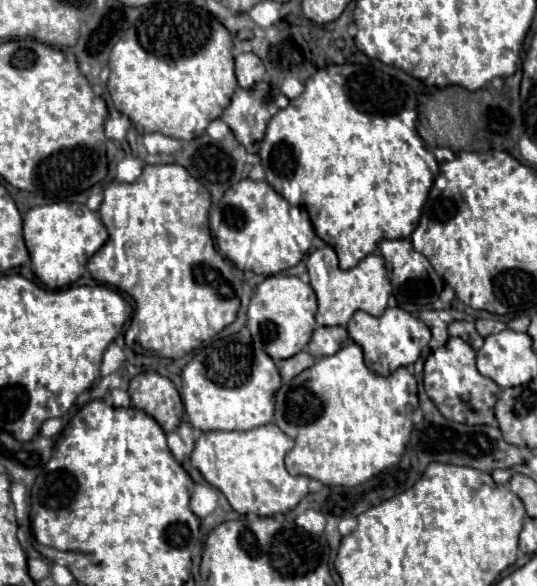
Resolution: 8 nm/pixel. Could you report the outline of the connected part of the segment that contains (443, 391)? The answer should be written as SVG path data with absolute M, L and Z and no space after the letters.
M449 338L445 346L429 354L429 358L425 360L423 386L427 396L447 420L467 426L487 426L495 422L493 408L501 388L491 378L479 374L475 366L475 350L461 338Z

